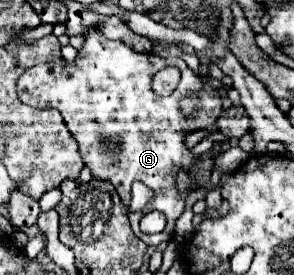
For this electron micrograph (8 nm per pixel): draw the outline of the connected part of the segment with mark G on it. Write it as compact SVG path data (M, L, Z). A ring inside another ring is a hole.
M94 27L84 31L82 37L84 37L84 45L78 51L78 57L74 61L58 61L58 63L52 63L52 65L42 63L42 65L36 65L36 67L24 71L24 75L18 79L20 101L30 105L30 107L36 107L36 109L58 109L62 113L64 123L68 125L72 137L80 145L80 155L82 155L86 167L94 173L96 179L110 181L116 187L116 191L118 191L118 195L120 195L120 199L126 207L130 205L130 187L132 187L134 181L142 181L146 187L152 189L152 193L154 193L152 201L140 213L128 213L128 217L130 217L132 231L136 233L136 237L140 237L146 245L156 247L156 245L172 239L174 223L184 211L186 197L188 197L188 193L192 193L196 189L196 183L190 179L192 177L190 171L194 169L198 159L192 159L192 151L184 147L186 133L182 129L182 123L184 123L186 117L180 111L178 101L182 97L186 97L188 93L196 93L202 99L202 105L218 105L220 95L210 85L200 83L198 75L178 57L162 59L162 57L156 57L152 53L136 53L134 49L130 49L122 41L106 39L102 35L102 31L94 29ZM164 63L170 63L170 65L178 67L180 73L182 73L178 89L170 97L158 97L152 91L152 77L160 69L164 69ZM150 211L162 211L168 219L166 229L158 235L146 235L138 227L140 219Z

